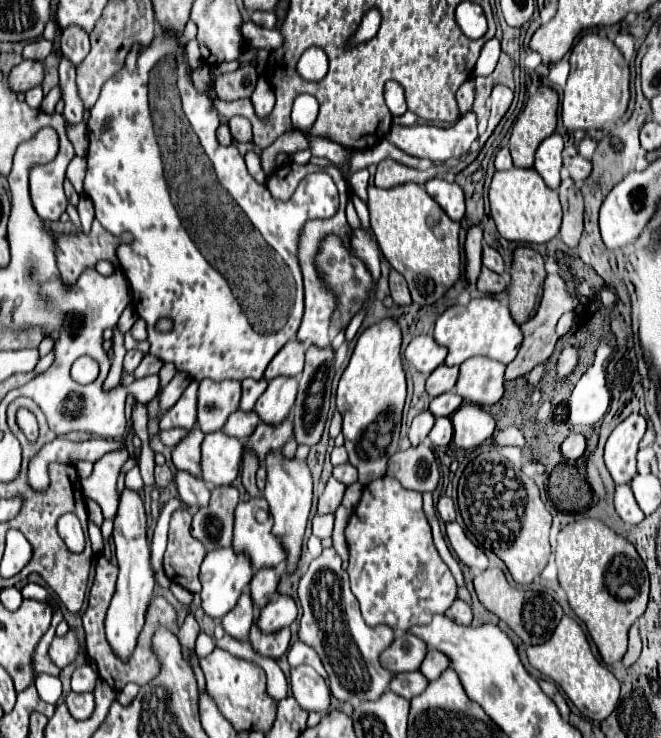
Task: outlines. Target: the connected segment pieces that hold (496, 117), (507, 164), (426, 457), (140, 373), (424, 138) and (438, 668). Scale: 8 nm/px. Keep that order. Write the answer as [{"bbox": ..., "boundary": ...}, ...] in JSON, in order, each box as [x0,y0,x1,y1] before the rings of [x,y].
[{"bbox":[488,85,512,123],"boundary":[[[496,85],[492,89],[492,111],[490,111],[490,121],[488,123],[500,123],[504,113],[508,111],[512,103],[512,91],[506,85]]]},{"bbox":[494,147,514,171],"boundary":[[[506,147],[498,151],[494,165],[496,165],[498,171],[502,171],[502,169],[512,169],[512,167],[514,167],[514,165],[512,165],[512,157],[510,157],[510,151],[508,151]]]},{"bbox":[386,443,440,493],"boundary":[[[426,443],[394,453],[388,461],[386,473],[398,479],[404,489],[412,489],[418,493],[432,493],[438,487],[440,479],[436,457]]]},{"bbox":[134,355,162,379],"boundary":[[[146,355],[144,359],[142,359],[142,363],[138,365],[138,369],[134,371],[134,377],[136,379],[140,379],[140,377],[146,377],[146,375],[152,375],[152,373],[158,373],[160,369],[162,369],[162,361],[160,359],[156,359],[154,355]]]},{"bbox":[386,111,478,163],"boundary":[[[474,111],[464,113],[464,117],[452,125],[452,127],[434,127],[434,125],[412,125],[412,127],[400,127],[400,125],[392,125],[388,137],[386,137],[392,145],[396,145],[398,149],[402,149],[404,153],[418,157],[418,159],[428,159],[428,161],[438,161],[444,163],[452,157],[460,157],[464,153],[470,151],[472,143],[478,139],[478,119]]]},{"bbox":[420,649,452,681],"boundary":[[[430,649],[428,655],[426,655],[426,659],[424,659],[422,665],[420,665],[420,671],[422,671],[430,681],[436,681],[436,677],[440,677],[442,671],[448,669],[450,665],[452,665],[450,659],[448,659],[442,651]]]}]

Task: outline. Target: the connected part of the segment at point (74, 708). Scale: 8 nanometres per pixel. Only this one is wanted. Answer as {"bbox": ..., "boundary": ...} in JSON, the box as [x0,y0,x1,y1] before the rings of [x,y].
{"bbox":[66,693,94,719],"boundary":[[[70,693],[66,697],[66,705],[76,719],[88,719],[94,711],[92,693]]]}

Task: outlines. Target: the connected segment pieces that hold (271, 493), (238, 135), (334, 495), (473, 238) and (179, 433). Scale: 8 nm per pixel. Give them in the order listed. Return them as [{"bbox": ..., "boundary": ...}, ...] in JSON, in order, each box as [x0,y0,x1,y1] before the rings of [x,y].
[{"bbox":[264,451,312,571],"boundary":[[[274,451],[272,455],[268,455],[268,459],[264,459],[264,467],[266,467],[266,489],[264,489],[264,497],[270,505],[270,515],[274,519],[274,527],[272,533],[282,537],[282,543],[288,549],[288,559],[286,559],[286,569],[292,571],[298,563],[300,557],[300,547],[302,547],[302,535],[306,529],[306,521],[310,515],[310,507],[312,507],[312,473],[306,461],[298,461],[294,459],[286,459],[282,455],[282,451]]]},{"bbox":[228,117,252,141],"boundary":[[[232,117],[228,125],[230,125],[234,141],[252,141],[252,123],[248,123],[248,119]]]},{"bbox":[318,477,346,513],"boundary":[[[330,477],[324,493],[318,499],[318,513],[334,513],[338,509],[338,505],[342,503],[344,491],[346,491],[346,485],[340,483],[338,479]]]},{"bbox":[466,225,482,283],"boundary":[[[476,225],[468,231],[466,237],[466,277],[470,283],[476,283],[482,267],[482,227]]]},{"bbox":[160,429,188,447],"boundary":[[[184,429],[160,431],[160,439],[162,439],[162,443],[168,445],[168,447],[176,447],[176,443],[178,443],[180,439],[184,439],[184,435],[188,435],[188,431],[184,431]]]}]

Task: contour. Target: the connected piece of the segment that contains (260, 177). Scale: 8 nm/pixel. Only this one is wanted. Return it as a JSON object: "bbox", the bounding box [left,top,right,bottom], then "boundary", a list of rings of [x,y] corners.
{"bbox":[246,151,266,183],"boundary":[[[248,151],[246,153],[246,165],[248,165],[250,175],[258,183],[266,183],[266,175],[264,175],[264,169],[262,169],[262,159],[260,159],[260,155],[256,151]]]}

